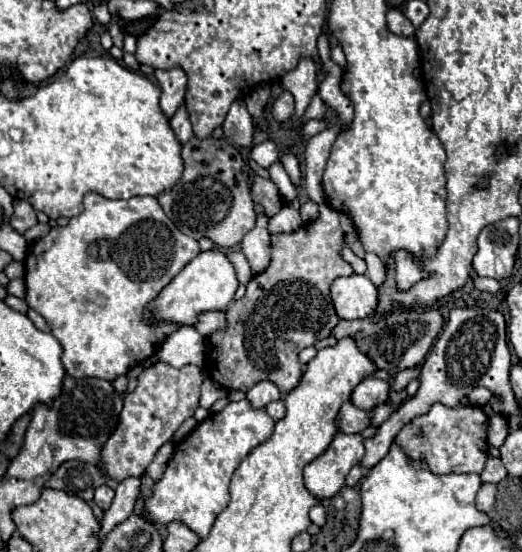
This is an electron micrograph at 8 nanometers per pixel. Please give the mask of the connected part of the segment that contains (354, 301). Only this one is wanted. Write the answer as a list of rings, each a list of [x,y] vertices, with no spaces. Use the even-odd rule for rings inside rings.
[[[351,274],[347,278],[337,278],[331,284],[331,300],[339,318],[355,320],[367,318],[377,310],[377,288],[363,274]]]

